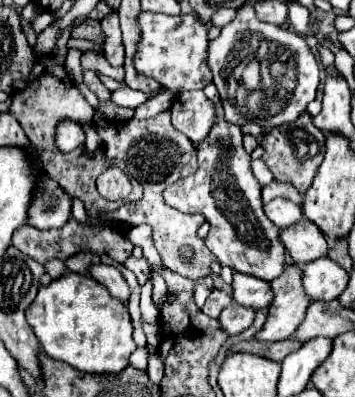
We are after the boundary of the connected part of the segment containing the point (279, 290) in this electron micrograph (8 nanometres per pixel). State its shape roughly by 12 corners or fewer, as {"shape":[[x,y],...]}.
{"shape":[[286,264],[270,284],[276,300],[256,340],[290,338],[310,296],[302,270]]}

